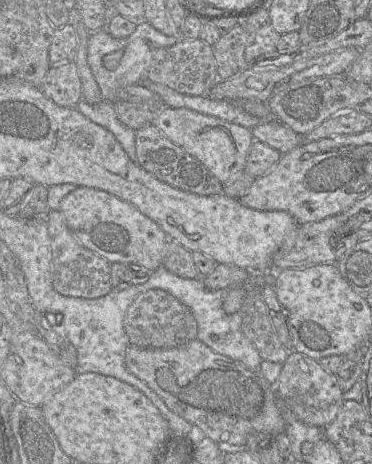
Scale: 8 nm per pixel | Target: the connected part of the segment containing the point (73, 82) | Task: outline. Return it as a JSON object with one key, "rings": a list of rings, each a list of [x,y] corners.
{"rings":[[[69,61],[52,66],[40,90],[58,106],[75,108],[82,100],[82,85],[75,63]]]}

